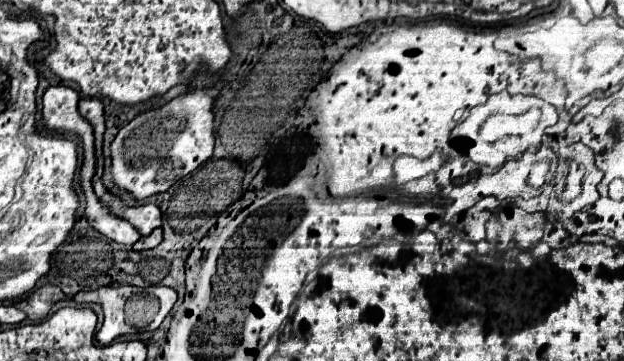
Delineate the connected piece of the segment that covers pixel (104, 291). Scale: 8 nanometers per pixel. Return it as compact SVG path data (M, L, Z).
M101 286L97 290L89 290L89 292L83 290L83 292L77 292L73 296L73 300L77 304L83 304L83 302L99 302L103 306L105 320L103 320L101 330L97 332L99 344L109 344L117 336L137 332L135 326L129 326L125 322L125 302L127 302L127 298L135 290L137 290L135 286L117 286L117 288L113 288L113 286Z

